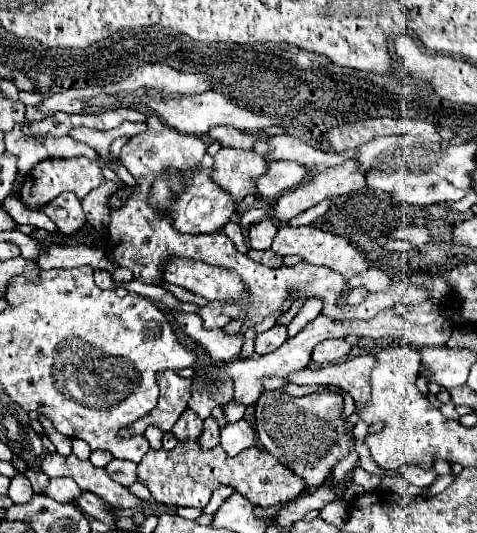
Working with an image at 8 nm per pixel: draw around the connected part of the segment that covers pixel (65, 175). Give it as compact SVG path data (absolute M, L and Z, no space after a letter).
M68 158L68 160L44 160L38 166L32 168L32 172L24 178L22 184L22 194L20 200L28 206L28 208L42 208L46 206L52 198L56 198L62 192L74 192L80 200L94 188L98 188L104 182L104 174L102 174L102 160L86 160L86 158Z

